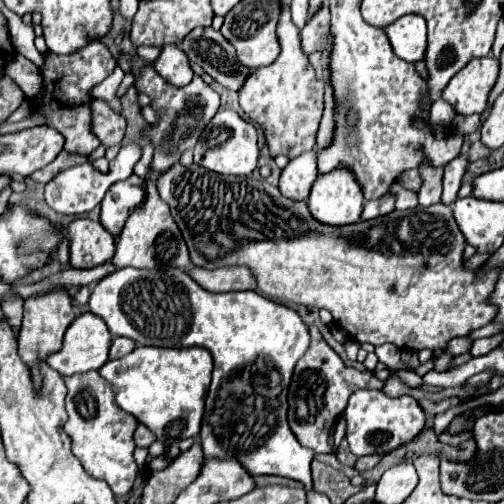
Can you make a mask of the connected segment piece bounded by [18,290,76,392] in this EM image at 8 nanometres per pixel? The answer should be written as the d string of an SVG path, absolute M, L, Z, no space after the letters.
M50 290L46 294L28 298L24 302L24 320L22 320L22 330L18 336L18 352L30 370L36 392L40 390L40 384L42 384L40 362L44 362L52 352L58 352L62 348L64 332L68 330L68 326L72 324L74 318L76 318L76 314L72 310L70 296L64 290Z

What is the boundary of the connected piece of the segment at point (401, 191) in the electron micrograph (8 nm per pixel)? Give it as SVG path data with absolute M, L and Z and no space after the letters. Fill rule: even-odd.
M394 182L389 190L396 196L395 208L397 210L406 210L417 207L417 193L404 188L400 183Z

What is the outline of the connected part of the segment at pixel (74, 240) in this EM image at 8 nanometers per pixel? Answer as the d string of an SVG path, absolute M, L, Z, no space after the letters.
M78 218L68 226L70 264L74 268L94 268L112 260L116 244L100 222Z

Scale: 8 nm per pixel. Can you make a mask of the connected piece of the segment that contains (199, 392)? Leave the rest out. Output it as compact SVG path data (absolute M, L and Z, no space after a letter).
M138 346L124 358L108 360L98 372L102 378L112 382L116 392L116 404L122 410L128 410L144 426L148 426L160 442L172 446L184 438L200 434L204 400L212 374L212 354L208 350L198 346L194 348Z

